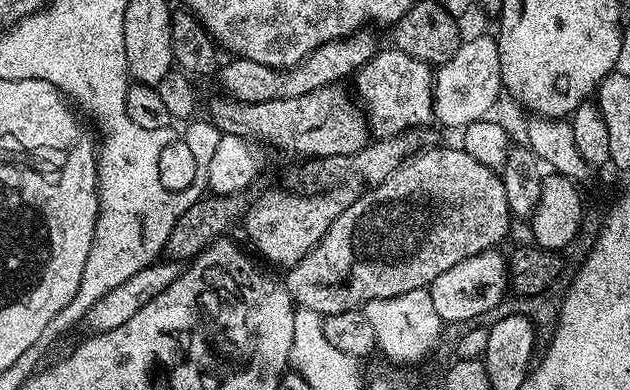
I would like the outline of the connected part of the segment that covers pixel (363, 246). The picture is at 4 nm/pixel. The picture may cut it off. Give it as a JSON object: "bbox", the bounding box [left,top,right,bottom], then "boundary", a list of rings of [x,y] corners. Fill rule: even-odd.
{"bbox":[286,146,514,317],"boundary":[[[460,146],[432,148],[414,157],[405,168],[390,173],[377,188],[362,193],[353,204],[342,209],[324,235],[328,256],[324,250],[317,250],[287,269],[286,287],[293,305],[314,310],[323,317],[360,308],[372,300],[385,300],[415,288],[428,288],[434,278],[446,274],[450,266],[458,266],[458,262],[466,258],[500,246],[496,244],[507,238],[511,224],[514,224],[514,217],[508,209],[506,186],[497,169],[482,166],[482,162],[470,158]]]}

